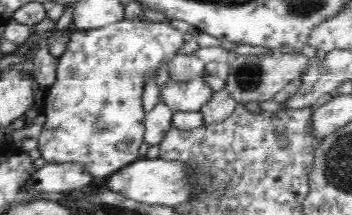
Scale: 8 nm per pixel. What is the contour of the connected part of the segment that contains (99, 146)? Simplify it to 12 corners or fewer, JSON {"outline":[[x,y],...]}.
{"outline":[[168,20],[72,30],[38,148],[99,181],[140,158]]}

